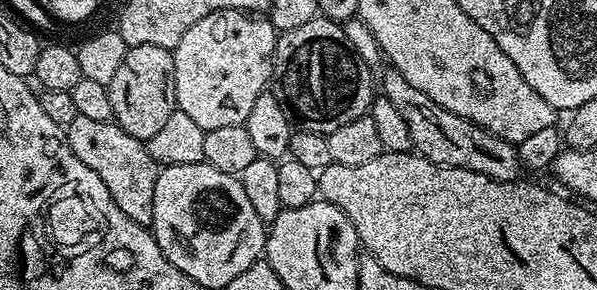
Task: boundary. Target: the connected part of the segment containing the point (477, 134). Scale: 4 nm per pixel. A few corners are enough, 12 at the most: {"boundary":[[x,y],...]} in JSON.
{"boundary":[[393,67],[380,91],[415,150],[497,181],[520,177],[515,142],[440,107]]}

